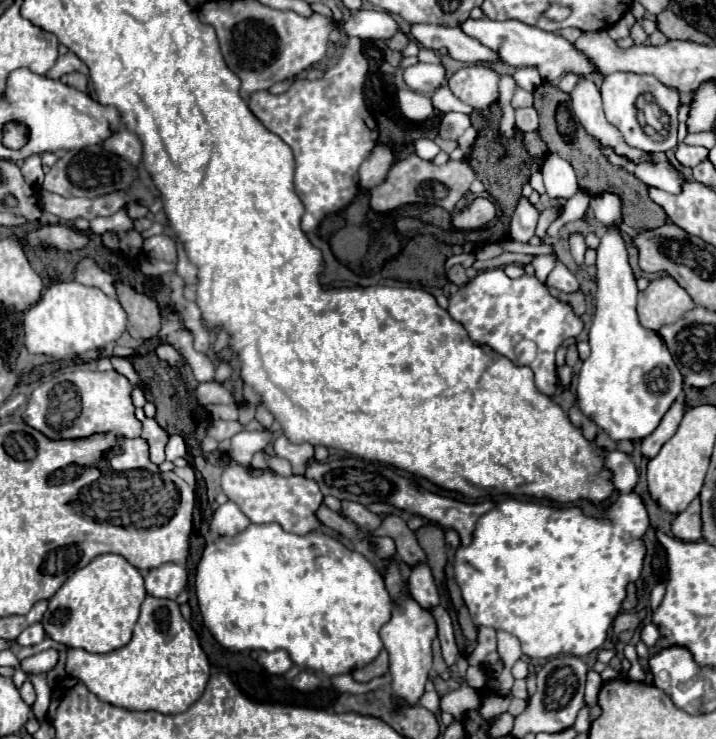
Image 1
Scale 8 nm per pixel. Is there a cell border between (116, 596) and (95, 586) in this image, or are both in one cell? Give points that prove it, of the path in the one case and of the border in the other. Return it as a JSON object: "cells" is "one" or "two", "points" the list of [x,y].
{"cells":"one","points":[[105,574]]}

